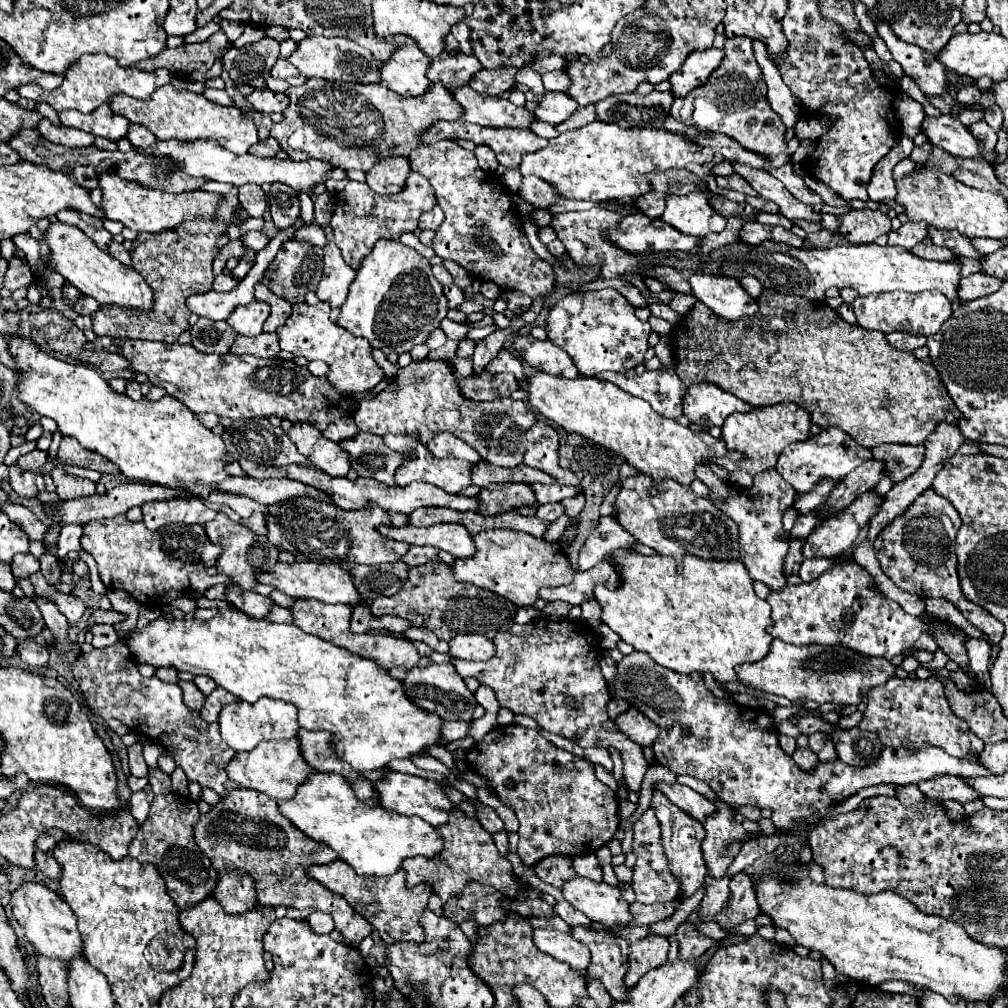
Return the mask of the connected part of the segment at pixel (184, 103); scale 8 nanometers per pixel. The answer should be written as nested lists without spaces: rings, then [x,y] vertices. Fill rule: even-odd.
[[[166,84],[164,88],[158,88],[150,100],[136,100],[132,96],[118,94],[118,96],[112,96],[108,104],[114,112],[122,114],[132,124],[146,126],[158,140],[184,140],[184,142],[212,140],[234,154],[248,154],[250,146],[258,142],[256,124],[252,122],[252,118],[246,116],[244,110],[234,106],[214,104],[190,90],[176,92],[170,84]]]

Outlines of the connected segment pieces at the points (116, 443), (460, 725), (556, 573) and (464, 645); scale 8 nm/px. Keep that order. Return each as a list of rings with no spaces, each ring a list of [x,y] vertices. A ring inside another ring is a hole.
[[[24,338],[22,340],[8,340],[8,344],[10,344],[10,354],[14,356],[14,360],[18,362],[18,368],[20,368],[20,372],[18,372],[18,396],[40,416],[48,416],[48,418],[56,420],[58,430],[64,436],[72,436],[86,450],[98,452],[104,458],[112,460],[122,470],[122,474],[126,478],[136,480],[136,482],[164,484],[168,488],[184,488],[188,494],[204,498],[208,502],[228,504],[244,520],[248,520],[254,512],[262,512],[264,516],[268,516],[266,506],[256,504],[256,500],[246,498],[246,496],[236,496],[230,492],[220,492],[218,482],[228,478],[228,472],[224,470],[224,466],[234,462],[234,460],[240,460],[240,456],[236,456],[236,452],[228,452],[222,436],[212,432],[210,428],[206,428],[190,412],[190,408],[180,404],[180,400],[176,400],[174,396],[166,394],[160,400],[140,398],[136,402],[126,394],[114,392],[108,386],[108,382],[94,368],[84,366],[82,362],[66,362],[66,360],[54,358]]]
[[[444,722],[442,726],[442,740],[444,742],[454,742],[460,738],[466,738],[470,732],[472,722]]]
[[[486,530],[474,534],[474,542],[476,554],[470,558],[456,560],[452,566],[456,580],[492,590],[508,598],[516,606],[530,606],[540,598],[540,588],[570,584],[576,576],[576,570],[568,564],[568,558],[564,556],[564,552],[560,552],[556,542],[534,538],[526,532],[508,530]]]
[[[460,634],[450,640],[450,654],[462,660],[490,660],[496,654],[492,640],[482,634]]]

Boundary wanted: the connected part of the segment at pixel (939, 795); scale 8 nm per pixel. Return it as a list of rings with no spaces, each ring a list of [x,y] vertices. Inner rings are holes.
[[[940,776],[940,778],[924,780],[918,784],[918,788],[924,792],[926,798],[940,802],[956,800],[960,804],[966,804],[976,798],[982,798],[980,792],[976,792],[966,780],[960,780],[960,776]]]

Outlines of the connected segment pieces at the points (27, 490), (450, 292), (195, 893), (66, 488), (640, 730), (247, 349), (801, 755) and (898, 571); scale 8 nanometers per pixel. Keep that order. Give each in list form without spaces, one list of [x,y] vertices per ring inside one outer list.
[[[16,464],[10,466],[10,486],[14,488],[14,492],[18,496],[38,496],[38,488],[36,488],[36,476],[28,470],[18,468]]]
[[[453,284],[452,286],[444,286],[443,290],[448,300],[448,308],[458,309],[464,300],[462,289]]]
[[[172,792],[166,796],[156,796],[146,822],[138,828],[138,834],[130,844],[132,858],[140,860],[140,864],[154,864],[158,868],[160,876],[166,880],[170,898],[180,910],[192,908],[194,904],[200,904],[200,900],[212,896],[220,876],[212,868],[208,856],[204,856],[204,852],[200,852],[198,844],[194,842],[194,816],[200,816],[194,806],[196,802],[190,798]]]
[[[54,468],[50,474],[54,478],[56,494],[60,496],[60,500],[72,500],[72,498],[96,494],[96,484],[88,478],[78,478],[78,476],[66,474],[62,468]]]
[[[632,706],[626,712],[622,712],[614,722],[630,740],[642,746],[652,746],[660,732],[656,724],[652,724],[652,720],[648,720],[638,708],[632,708]]]
[[[262,332],[256,338],[238,336],[234,346],[230,348],[230,352],[232,354],[252,354],[258,358],[274,358],[280,352],[278,336],[276,336],[276,332]]]
[[[796,748],[792,758],[804,772],[812,772],[818,766],[818,758],[810,748]]]
[[[932,488],[916,498],[912,508],[904,512],[898,520],[888,524],[874,542],[874,552],[880,562],[884,574],[904,592],[910,592],[918,598],[946,598],[952,602],[966,620],[970,620],[978,630],[984,632],[990,644],[998,644],[1004,634],[1004,626],[992,618],[984,608],[972,604],[960,590],[958,574],[956,574],[956,552],[954,544],[948,540],[956,540],[956,532],[960,528],[960,516],[956,508]]]

